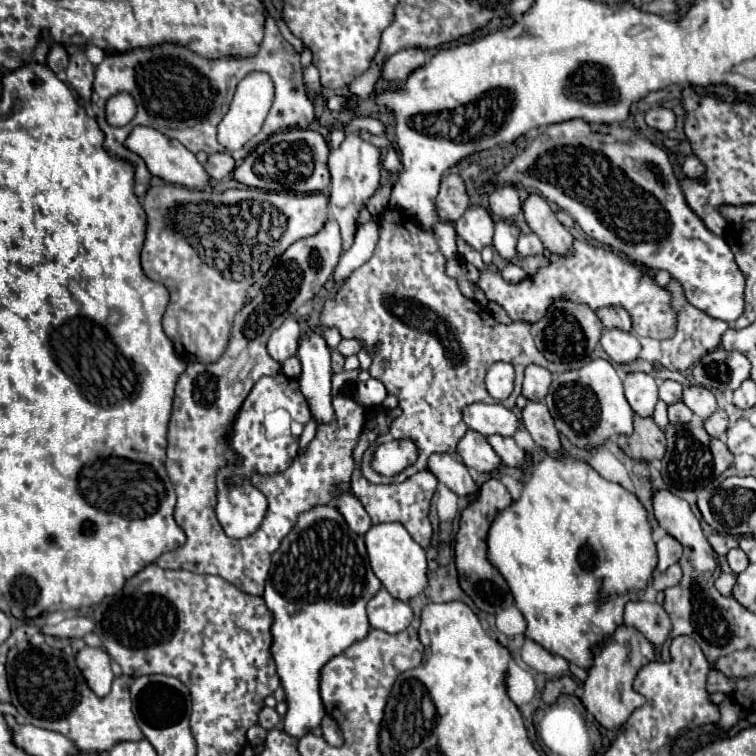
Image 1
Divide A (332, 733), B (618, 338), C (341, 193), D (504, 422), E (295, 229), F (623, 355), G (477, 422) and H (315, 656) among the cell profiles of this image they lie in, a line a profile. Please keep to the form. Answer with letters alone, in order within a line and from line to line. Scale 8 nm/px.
A
B F
C
D G
E
H

